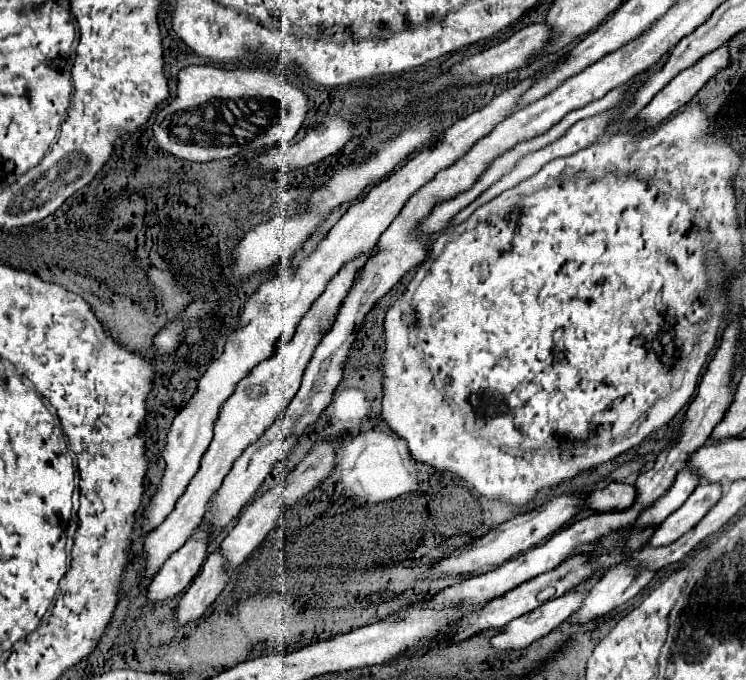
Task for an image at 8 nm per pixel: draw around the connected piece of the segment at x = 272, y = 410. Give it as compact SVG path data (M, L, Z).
M376 246L370 252L358 254L356 258L352 258L350 262L344 264L340 268L340 272L328 282L326 290L316 298L312 308L304 314L304 318L296 326L296 332L294 332L292 340L286 342L286 344L284 342L278 344L276 352L270 358L256 364L250 370L250 374L246 378L242 378L242 382L236 386L234 394L224 402L224 406L220 410L220 416L216 420L216 426L214 426L214 438L212 438L206 454L202 456L200 470L190 480L190 484L186 488L186 494L178 498L176 508L172 510L172 514L154 532L150 532L144 540L146 564L144 564L144 578L140 582L140 588L146 588L152 582L152 578L160 572L160 568L170 558L170 554L180 550L186 544L186 540L192 536L192 532L202 524L206 504L216 494L216 490L222 486L222 480L230 472L234 460L244 452L246 446L256 442L256 438L260 438L264 434L264 430L276 420L278 412L292 402L294 394L300 388L304 370L310 364L316 346L320 344L324 334L330 332L332 324L336 322L338 310L340 310L344 298L348 296L350 286L354 284L358 272L364 268L364 264L370 260L370 256L374 252L376 252Z

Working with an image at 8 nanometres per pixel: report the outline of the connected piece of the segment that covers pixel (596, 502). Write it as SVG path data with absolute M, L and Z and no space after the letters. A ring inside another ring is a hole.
M610 482L588 496L588 508L596 512L622 512L636 500L636 488L624 482Z

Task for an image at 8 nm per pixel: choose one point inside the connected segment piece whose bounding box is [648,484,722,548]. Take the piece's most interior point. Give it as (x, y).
(690, 513)

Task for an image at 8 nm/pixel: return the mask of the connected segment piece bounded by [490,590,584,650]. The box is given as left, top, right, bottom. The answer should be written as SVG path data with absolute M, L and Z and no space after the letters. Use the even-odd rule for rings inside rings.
M566 592L564 596L550 600L536 610L514 618L508 622L492 640L492 648L496 650L522 650L536 642L538 638L546 636L550 630L554 630L558 624L562 624L572 610L580 608L580 602L584 600L582 592Z

